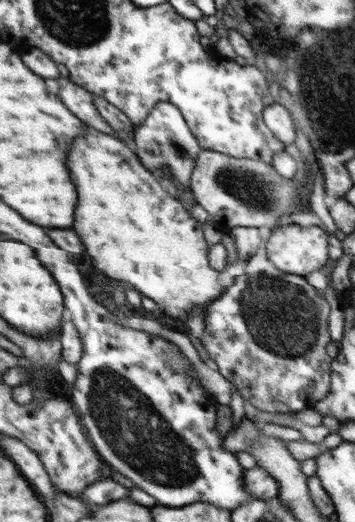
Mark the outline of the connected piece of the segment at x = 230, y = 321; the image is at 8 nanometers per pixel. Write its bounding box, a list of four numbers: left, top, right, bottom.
[199,274,331,414]

